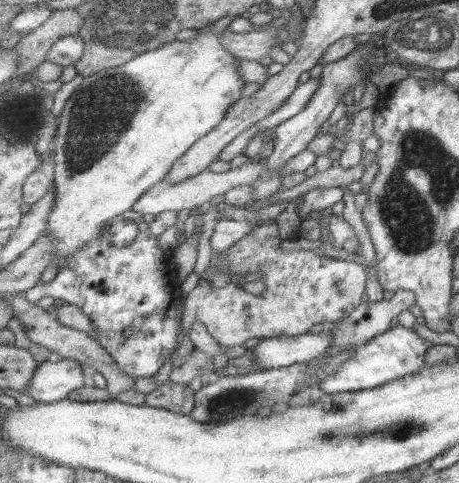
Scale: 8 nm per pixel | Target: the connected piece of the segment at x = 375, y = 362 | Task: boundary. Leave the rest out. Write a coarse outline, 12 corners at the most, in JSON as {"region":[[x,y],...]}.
{"region":[[397,326],[360,346],[321,388],[383,386],[427,364],[433,344]]}

